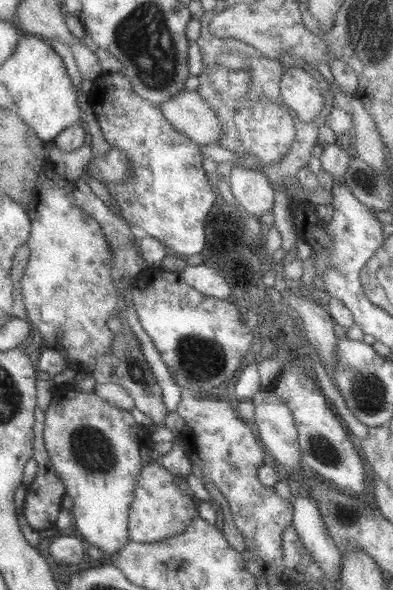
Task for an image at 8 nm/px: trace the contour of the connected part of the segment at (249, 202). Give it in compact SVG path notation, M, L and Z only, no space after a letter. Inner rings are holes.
M233 166L229 180L240 206L259 220L275 206L275 187L262 170Z

